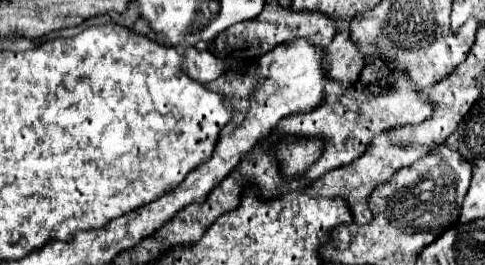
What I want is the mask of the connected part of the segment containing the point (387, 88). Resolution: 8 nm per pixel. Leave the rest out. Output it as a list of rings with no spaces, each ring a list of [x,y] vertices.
[[[368,58],[368,64],[354,84],[342,86],[340,82],[328,78],[324,86],[324,102],[312,112],[292,114],[284,118],[278,130],[270,136],[270,144],[282,136],[322,136],[322,158],[306,172],[308,180],[316,180],[322,174],[360,158],[360,154],[368,150],[368,142],[372,142],[378,132],[428,120],[434,114],[434,108],[436,106],[432,106],[430,98],[424,92],[412,90],[412,84],[404,70],[390,68],[382,58]]]

